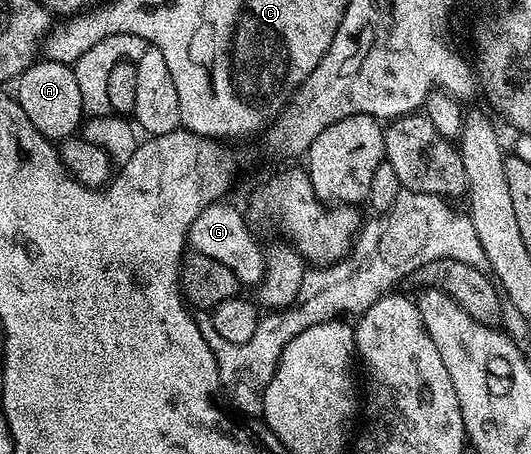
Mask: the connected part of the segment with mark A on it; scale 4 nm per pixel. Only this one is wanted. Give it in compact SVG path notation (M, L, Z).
M45 57L39 58L18 76L16 86L16 98L20 109L28 113L28 121L32 121L36 129L40 129L45 139L65 141L83 126L80 85L76 85L76 73L71 64L57 63Z

